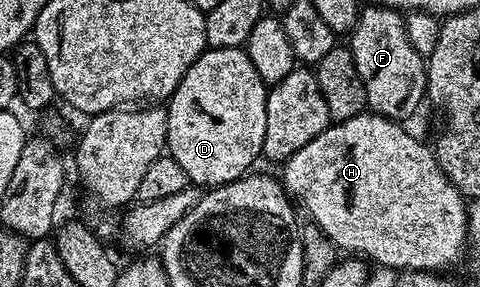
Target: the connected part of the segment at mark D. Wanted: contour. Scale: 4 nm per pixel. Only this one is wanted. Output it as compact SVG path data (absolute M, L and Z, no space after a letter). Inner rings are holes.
M208 47L199 55L196 63L192 63L192 67L188 67L188 71L184 71L184 79L180 79L176 91L169 97L168 104L165 106L166 122L168 123L166 149L168 150L168 156L176 163L180 163L187 182L193 183L198 187L226 185L229 181L234 181L238 177L247 176L247 174L251 172L252 166L250 166L250 164L252 164L254 160L259 160L259 158L262 157L264 127L268 127L268 111L266 110L267 92L268 86L262 82L260 75L256 75L256 67L252 67L252 59L248 59L246 50L242 47L237 49L211 49Z

